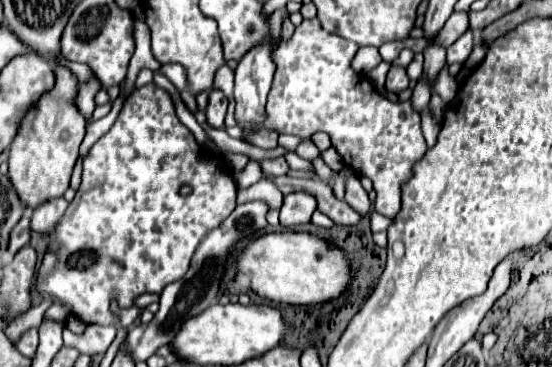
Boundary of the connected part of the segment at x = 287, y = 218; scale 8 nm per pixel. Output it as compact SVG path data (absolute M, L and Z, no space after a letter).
M295 193L295 195L287 195L285 203L281 207L281 225L285 227L293 227L293 225L301 225L301 223L309 223L311 215L317 209L317 199L309 193Z

